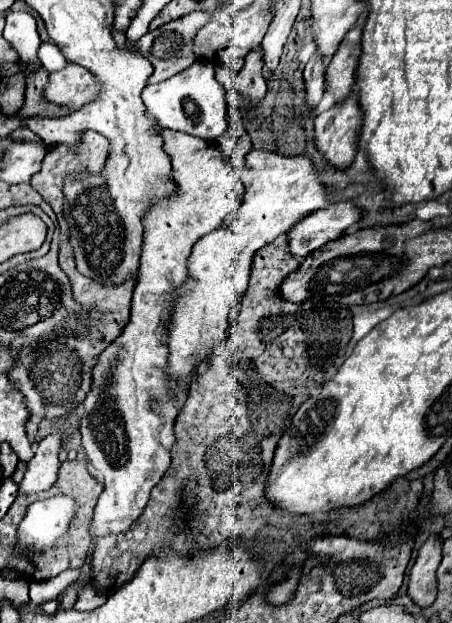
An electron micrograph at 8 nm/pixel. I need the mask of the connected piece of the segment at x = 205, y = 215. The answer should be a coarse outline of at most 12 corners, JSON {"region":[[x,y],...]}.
{"region":[[162,130],[180,190],[144,216],[130,324],[100,354],[82,444],[92,538],[170,464],[166,328],[186,256],[240,208],[214,142]]}

